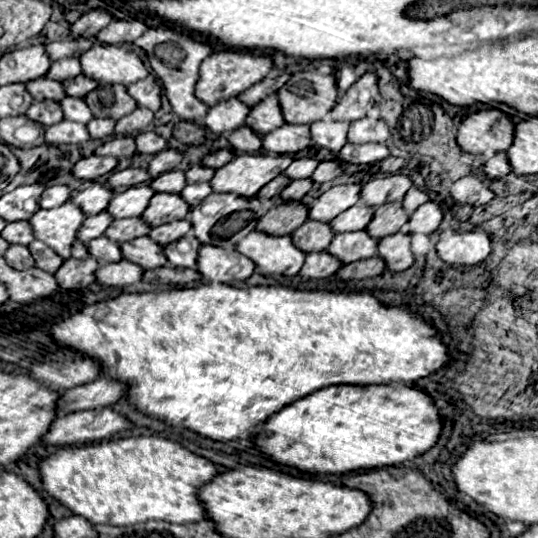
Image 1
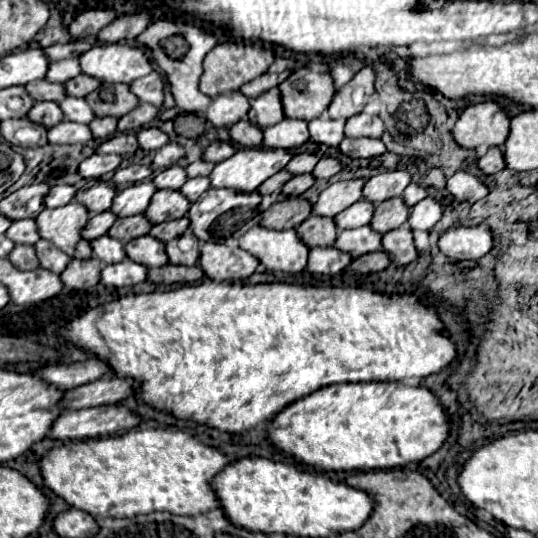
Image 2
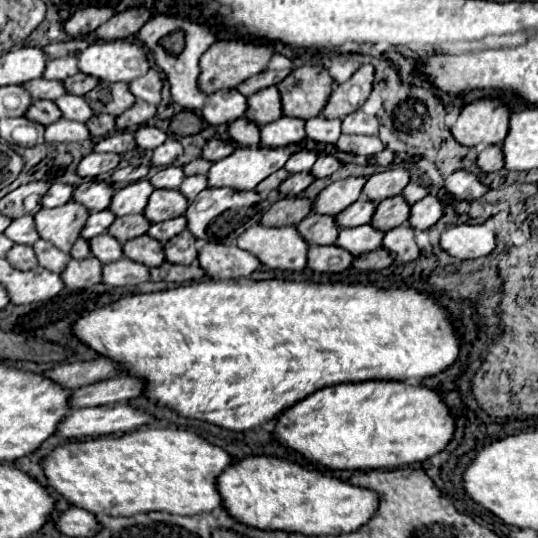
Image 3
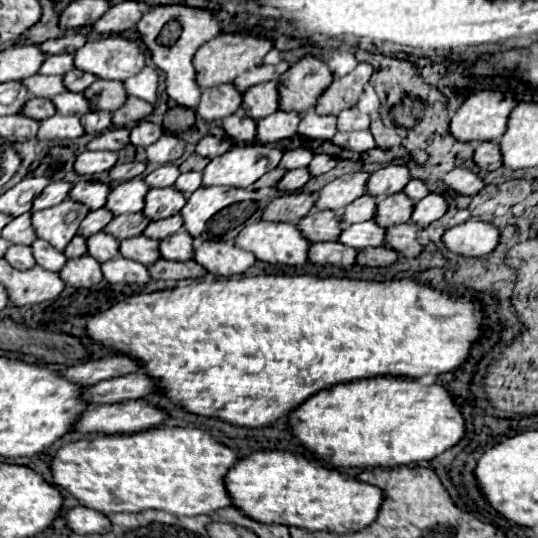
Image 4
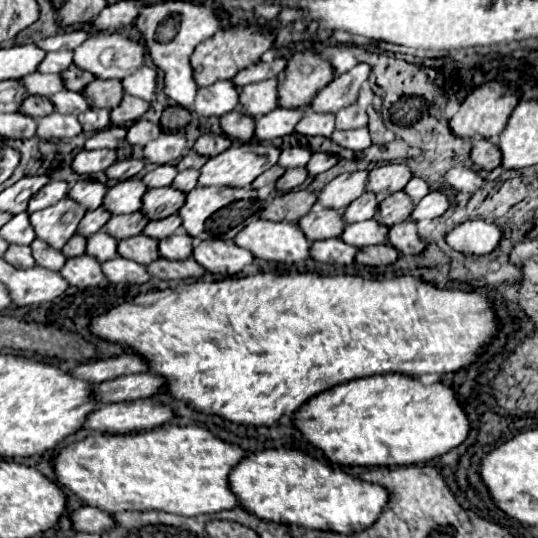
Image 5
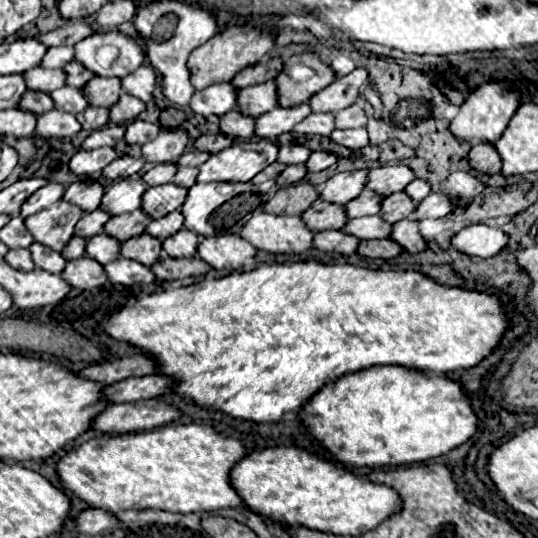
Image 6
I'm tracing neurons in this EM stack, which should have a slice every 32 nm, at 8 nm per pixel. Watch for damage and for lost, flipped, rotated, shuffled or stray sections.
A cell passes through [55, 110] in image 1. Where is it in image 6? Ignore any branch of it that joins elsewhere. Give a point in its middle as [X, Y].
[36, 102]

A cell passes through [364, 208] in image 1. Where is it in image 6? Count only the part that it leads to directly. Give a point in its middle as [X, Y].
[368, 204]

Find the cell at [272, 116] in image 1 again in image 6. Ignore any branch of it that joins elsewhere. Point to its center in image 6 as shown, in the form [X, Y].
[253, 100]

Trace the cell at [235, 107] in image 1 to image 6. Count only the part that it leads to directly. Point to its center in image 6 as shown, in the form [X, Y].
[216, 101]

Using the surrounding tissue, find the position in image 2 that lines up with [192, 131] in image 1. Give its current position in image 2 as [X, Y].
[197, 126]

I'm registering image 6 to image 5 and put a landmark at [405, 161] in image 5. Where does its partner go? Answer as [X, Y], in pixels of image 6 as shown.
[406, 164]

